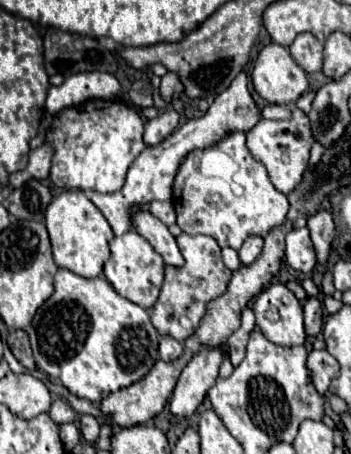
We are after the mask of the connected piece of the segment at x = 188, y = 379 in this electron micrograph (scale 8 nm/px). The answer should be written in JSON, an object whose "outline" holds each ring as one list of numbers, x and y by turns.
{"outline":[[204,347,204,351,192,355,192,363,184,367,170,399,170,413,174,415,176,421,190,417,200,407,206,391,218,379,218,369,224,357,226,355,222,353,220,347,212,347,212,351]]}

